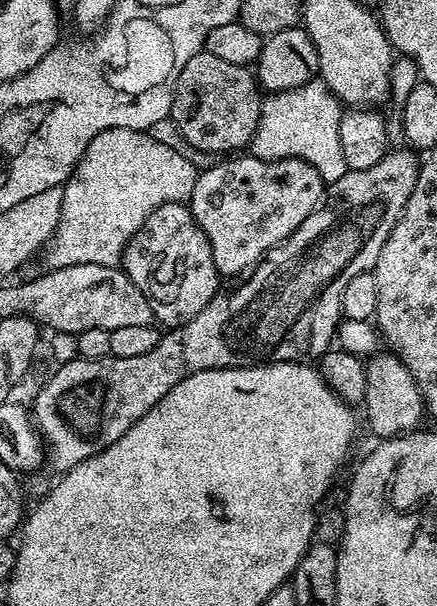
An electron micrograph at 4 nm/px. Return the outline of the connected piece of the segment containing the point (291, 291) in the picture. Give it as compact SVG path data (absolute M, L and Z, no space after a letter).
M389 149L382 161L374 164L374 168L349 170L337 182L331 183L327 187L324 201L316 207L315 212L310 216L306 216L306 220L302 220L302 224L298 224L298 228L288 239L280 243L279 246L275 246L265 258L260 259L252 267L247 277L243 279L245 282L233 294L218 292L212 297L210 304L206 304L206 308L202 308L202 312L198 312L198 316L194 316L194 320L190 320L181 326L171 327L167 332L161 333L158 344L154 344L154 348L150 348L150 352L145 352L143 356L126 356L125 358L109 356L99 358L98 360L90 360L89 358L77 356L72 362L57 365L54 369L56 371L49 376L48 383L37 392L36 403L30 406L31 417L34 419L35 427L39 437L42 439L43 445L46 447L47 465L52 465L57 472L63 472L74 468L78 464L82 464L82 460L90 460L90 456L94 456L98 452L110 448L110 444L114 444L114 440L118 440L142 416L146 416L146 412L150 412L150 408L154 408L154 404L158 404L158 400L162 400L162 396L166 396L170 392L170 388L174 388L174 384L182 384L182 380L186 380L186 376L194 376L194 372L225 370L226 368L234 368L235 366L262 366L265 362L304 362L305 360L319 360L323 358L329 350L333 349L336 331L340 329L342 321L340 313L340 309L342 308L342 292L346 292L346 284L350 284L350 280L354 280L354 276L367 274L375 267L378 260L378 252L382 252L382 244L386 244L386 240L390 236L394 224L402 216L402 212L410 200L410 192L414 192L414 184L418 180L421 159L418 157L415 149L403 149Z

